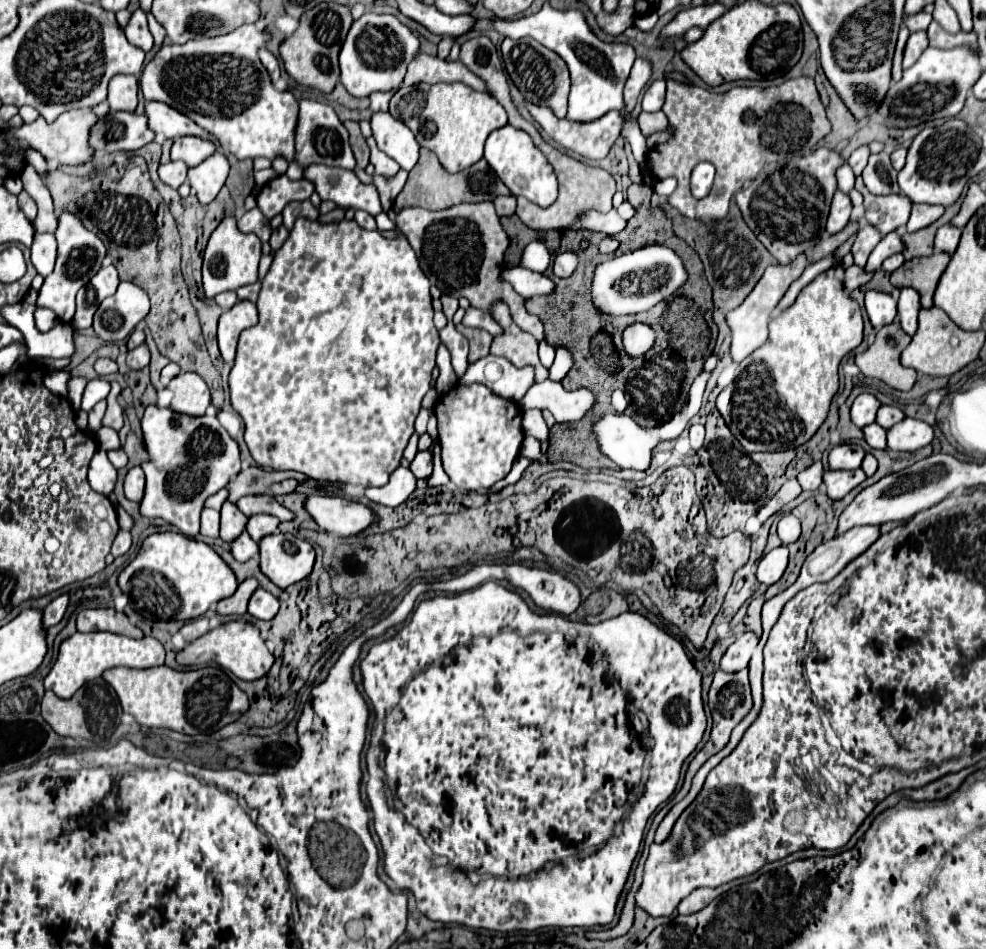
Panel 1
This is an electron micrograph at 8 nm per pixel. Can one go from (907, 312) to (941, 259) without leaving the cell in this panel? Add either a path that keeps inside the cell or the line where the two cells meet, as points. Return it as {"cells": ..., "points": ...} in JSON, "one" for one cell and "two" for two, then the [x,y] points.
{"cells":"two","points":[[900,289],[908,287],[916,290],[916,292],[920,295],[921,308]]}

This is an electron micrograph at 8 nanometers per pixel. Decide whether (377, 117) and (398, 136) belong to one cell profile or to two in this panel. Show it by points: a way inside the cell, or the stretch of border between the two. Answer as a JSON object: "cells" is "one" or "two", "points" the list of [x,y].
{"cells":"one","points":[[388,128]]}

